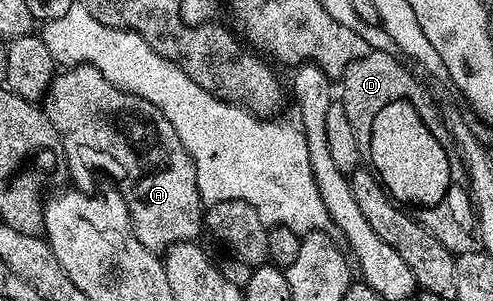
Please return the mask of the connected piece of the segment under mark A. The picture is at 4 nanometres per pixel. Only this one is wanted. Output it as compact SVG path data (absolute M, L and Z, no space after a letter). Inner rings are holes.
M77 63L53 75L42 106L60 134L60 146L67 158L69 155L82 166L93 167L120 183L118 193L128 205L132 232L138 241L142 241L142 245L146 245L146 249L163 253L177 243L197 238L196 234L202 231L202 204L196 188L196 170L174 125L170 125L164 114L150 105L150 101L110 85L110 81L106 81L106 77L102 77L96 67L91 67L88 63Z

